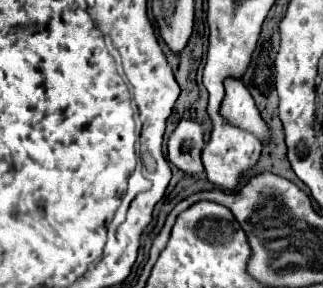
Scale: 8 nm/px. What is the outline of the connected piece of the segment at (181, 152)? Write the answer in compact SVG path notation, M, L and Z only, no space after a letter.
M181 120L173 134L169 136L169 160L185 174L201 174L201 150L203 142L203 126L197 120Z

